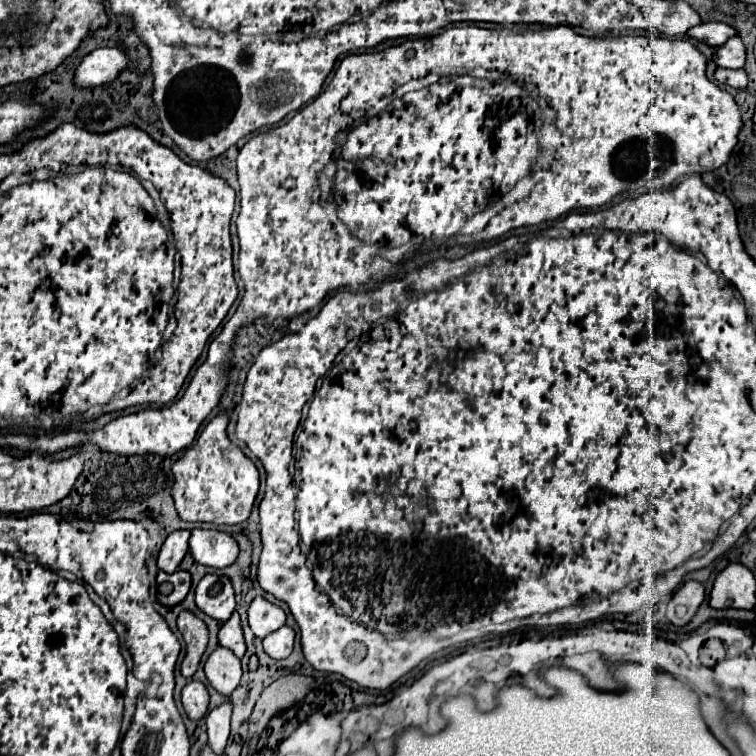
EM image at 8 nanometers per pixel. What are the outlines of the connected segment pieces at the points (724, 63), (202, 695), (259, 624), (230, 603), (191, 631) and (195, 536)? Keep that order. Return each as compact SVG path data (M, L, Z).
M730 37L722 47L716 51L716 65L726 69L740 69L746 61L744 43L738 37Z
M188 681L182 689L182 707L190 719L204 717L208 709L208 691L200 681Z
M256 597L248 607L248 625L254 637L264 639L270 631L280 629L286 623L286 615L278 605L268 603L262 597Z
M206 575L196 587L196 607L216 621L228 621L236 609L234 589L228 577Z
M182 611L176 619L176 625L178 625L178 631L184 637L184 643L186 643L186 655L184 655L184 661L180 665L180 673L186 679L190 679L194 675L194 671L198 669L200 659L204 655L204 649L206 649L206 643L208 643L208 629L190 611Z
M192 529L188 547L196 563L214 569L224 569L232 565L240 553L238 543L228 533L210 529Z

